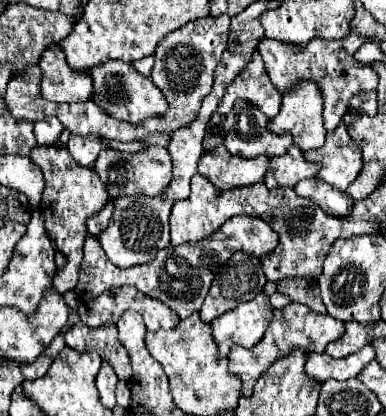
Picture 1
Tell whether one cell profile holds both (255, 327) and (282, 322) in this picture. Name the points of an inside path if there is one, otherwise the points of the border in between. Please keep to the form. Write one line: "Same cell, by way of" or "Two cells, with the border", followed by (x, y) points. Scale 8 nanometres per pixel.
Two cells, with the border (228, 358), (229, 352), (234, 347), (242, 349), (256, 347), (268, 330), (274, 309)

